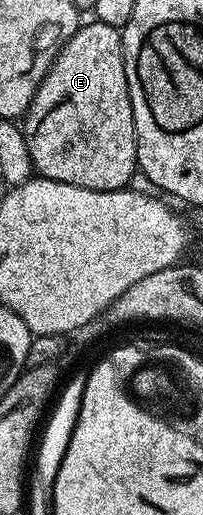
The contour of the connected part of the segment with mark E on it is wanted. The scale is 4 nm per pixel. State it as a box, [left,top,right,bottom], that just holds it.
[22,23,138,192]

